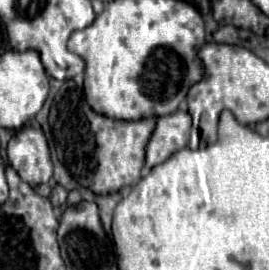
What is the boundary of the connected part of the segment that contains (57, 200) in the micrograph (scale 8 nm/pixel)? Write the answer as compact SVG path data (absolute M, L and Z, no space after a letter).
M55 183L53 185L53 189L51 189L51 205L53 207L65 207L65 199L67 199L67 189L65 187L61 187L59 183Z

